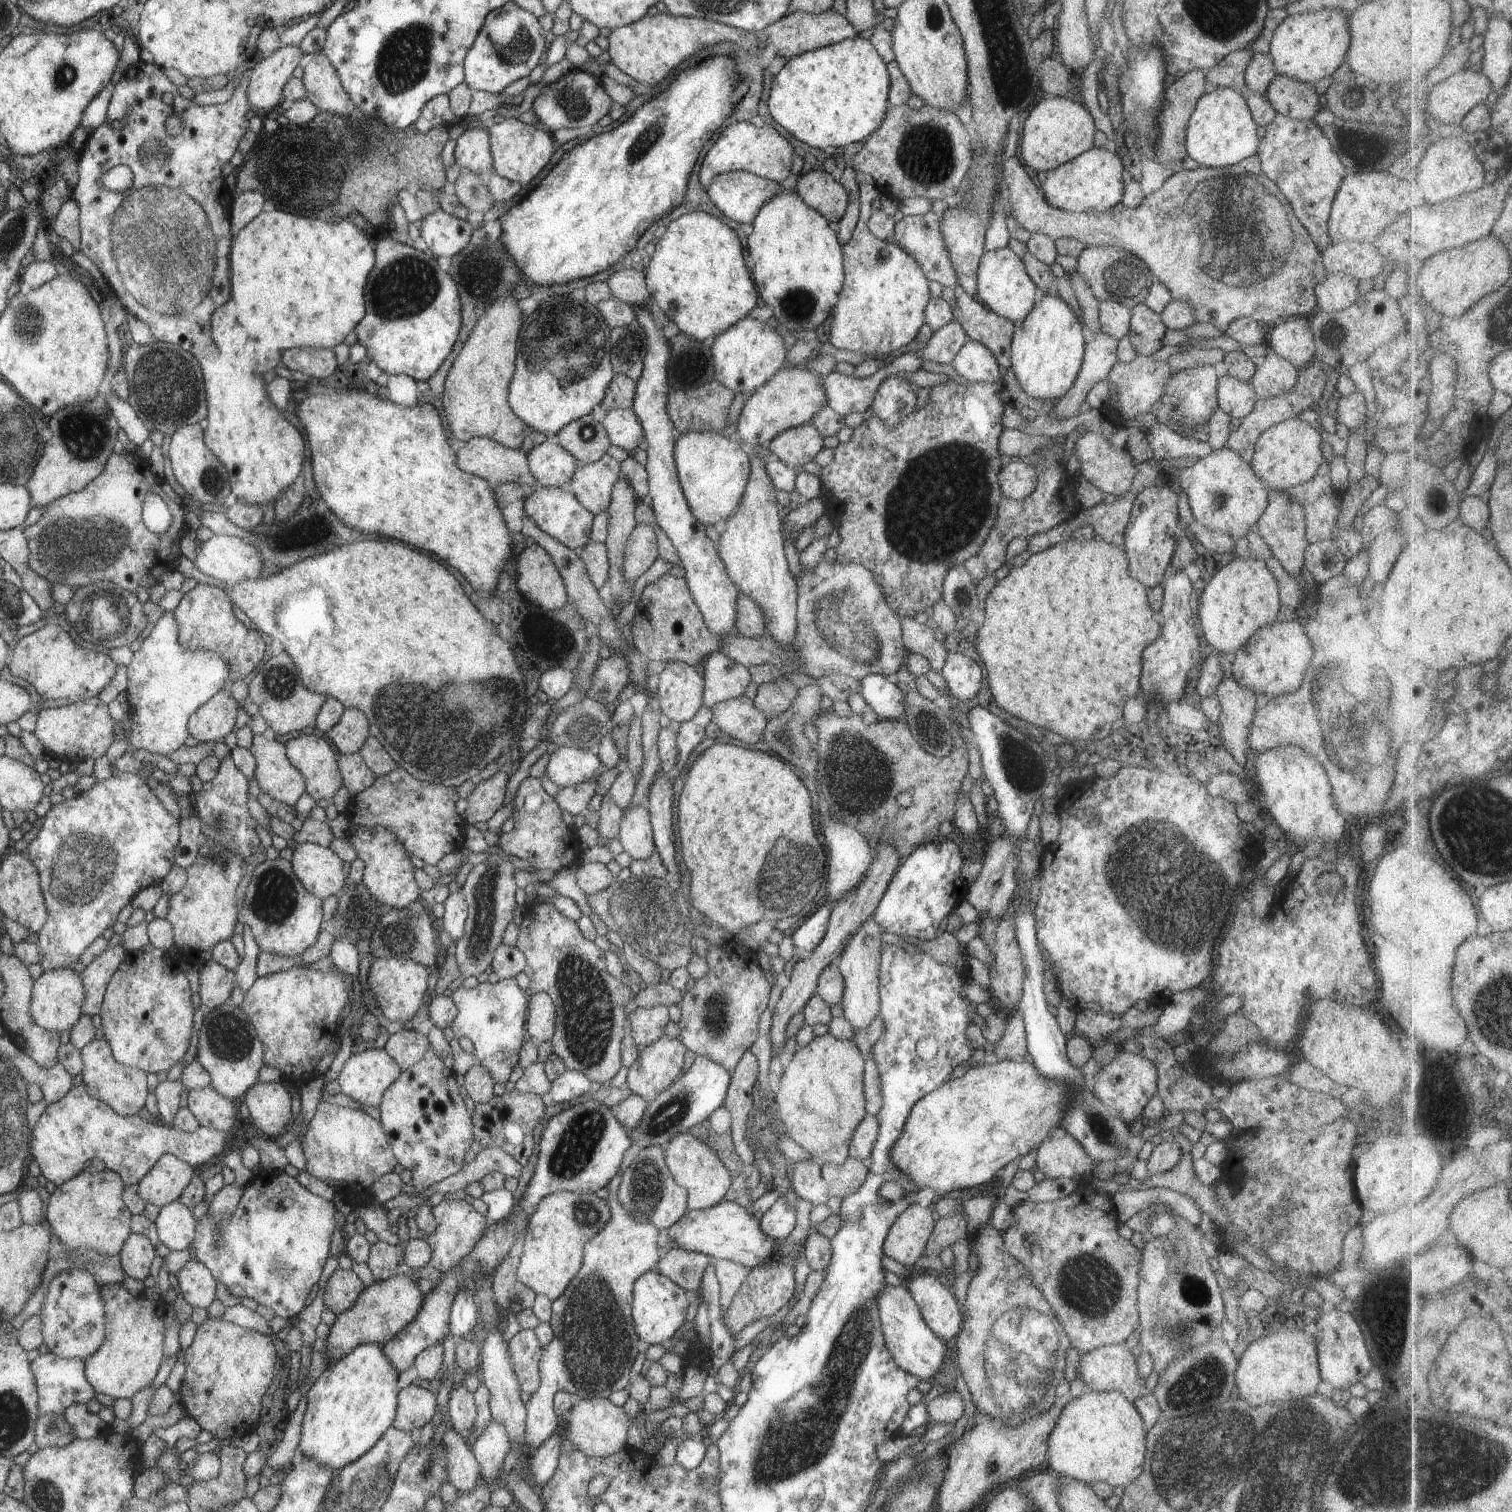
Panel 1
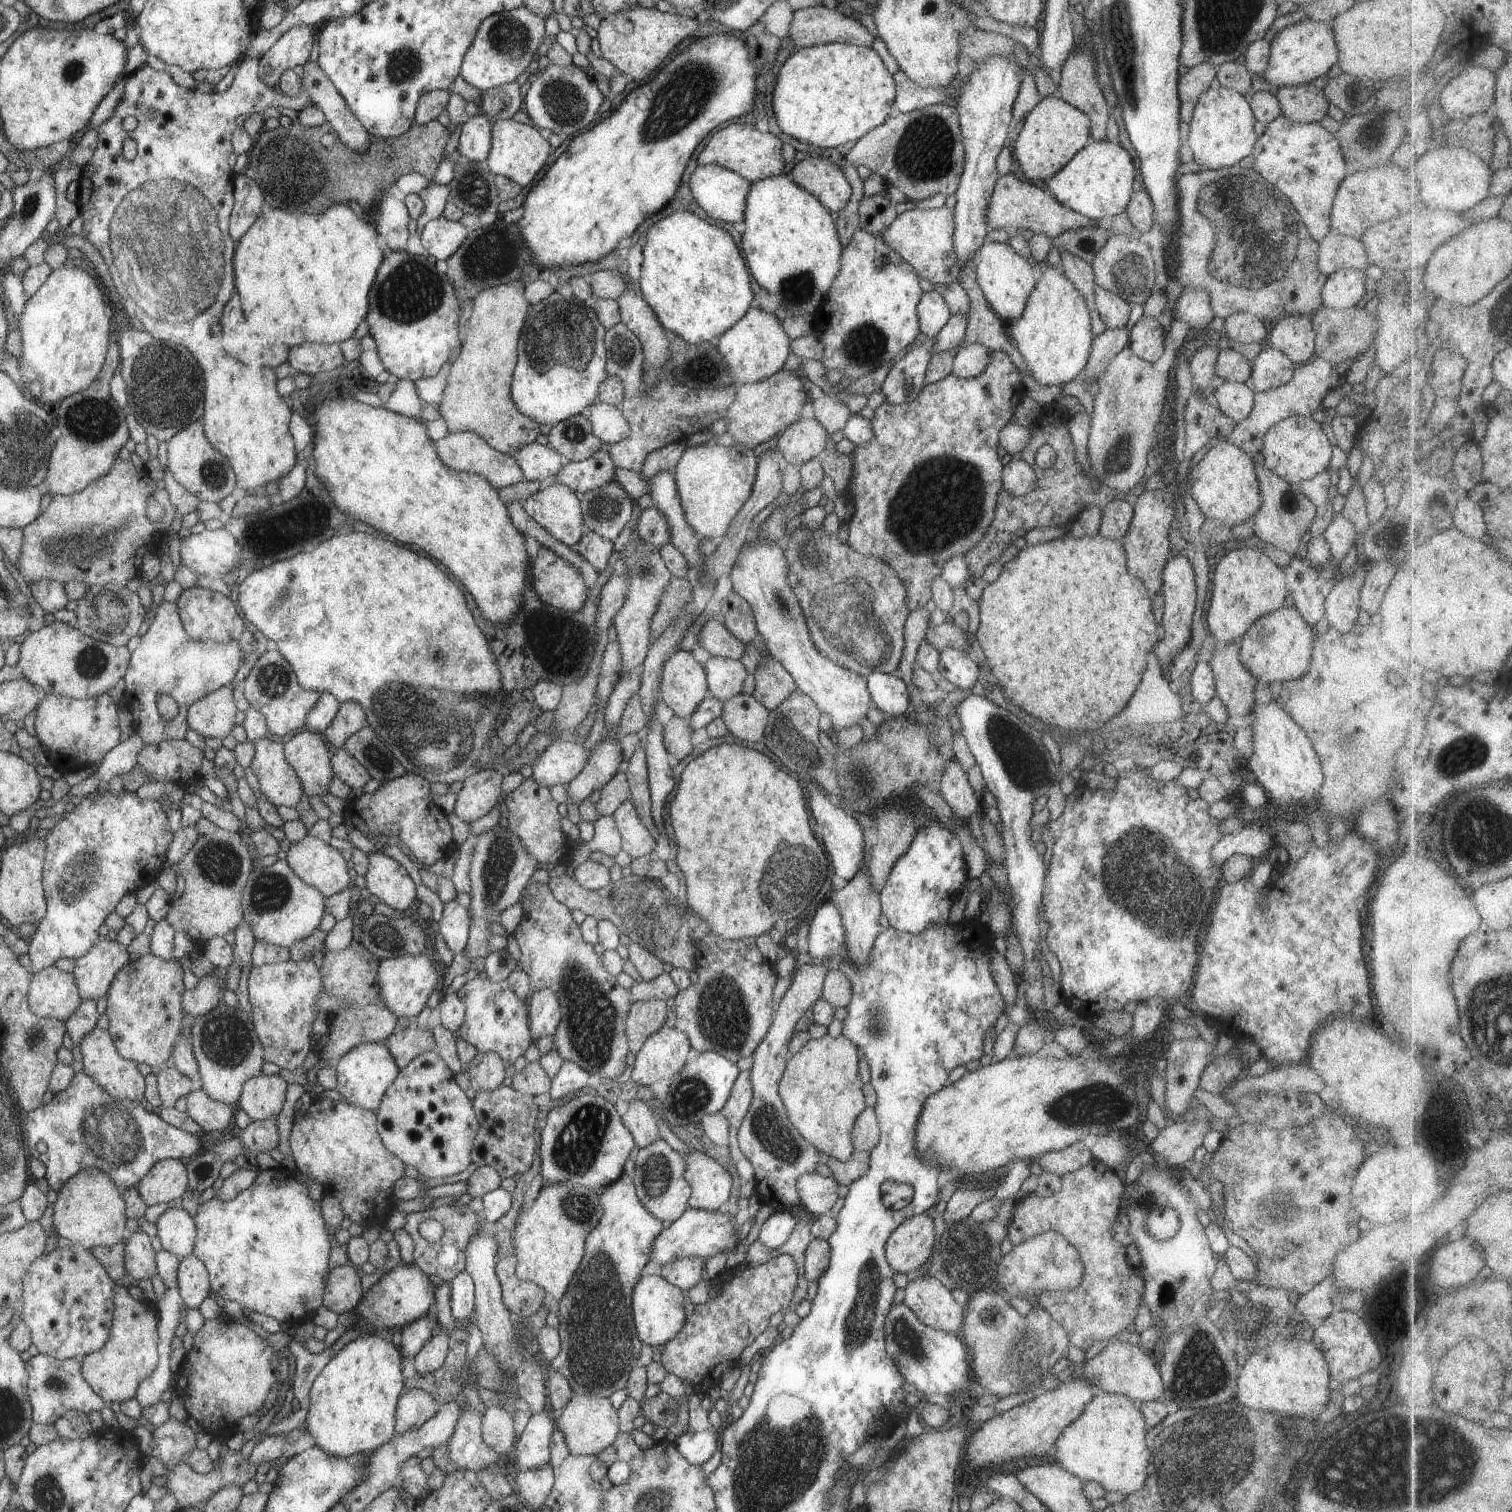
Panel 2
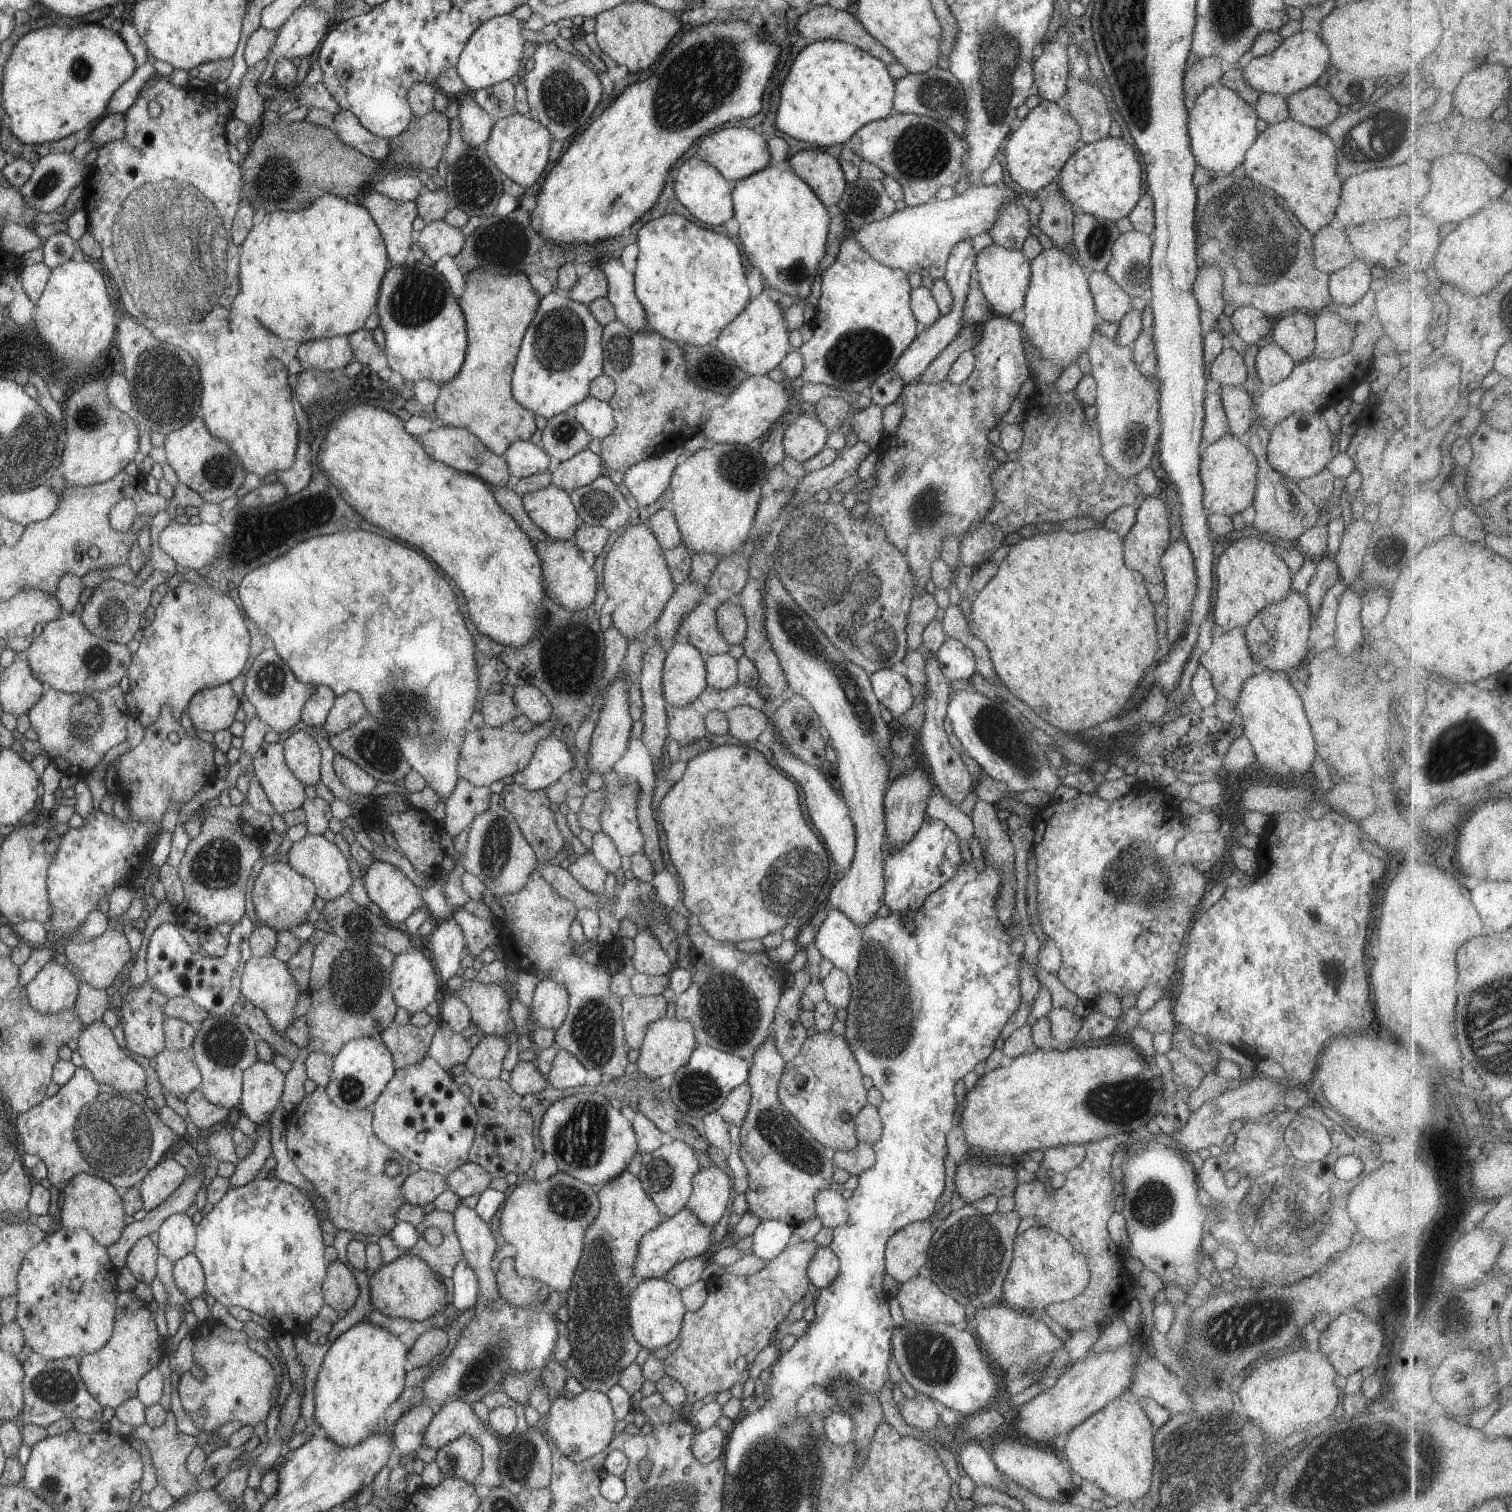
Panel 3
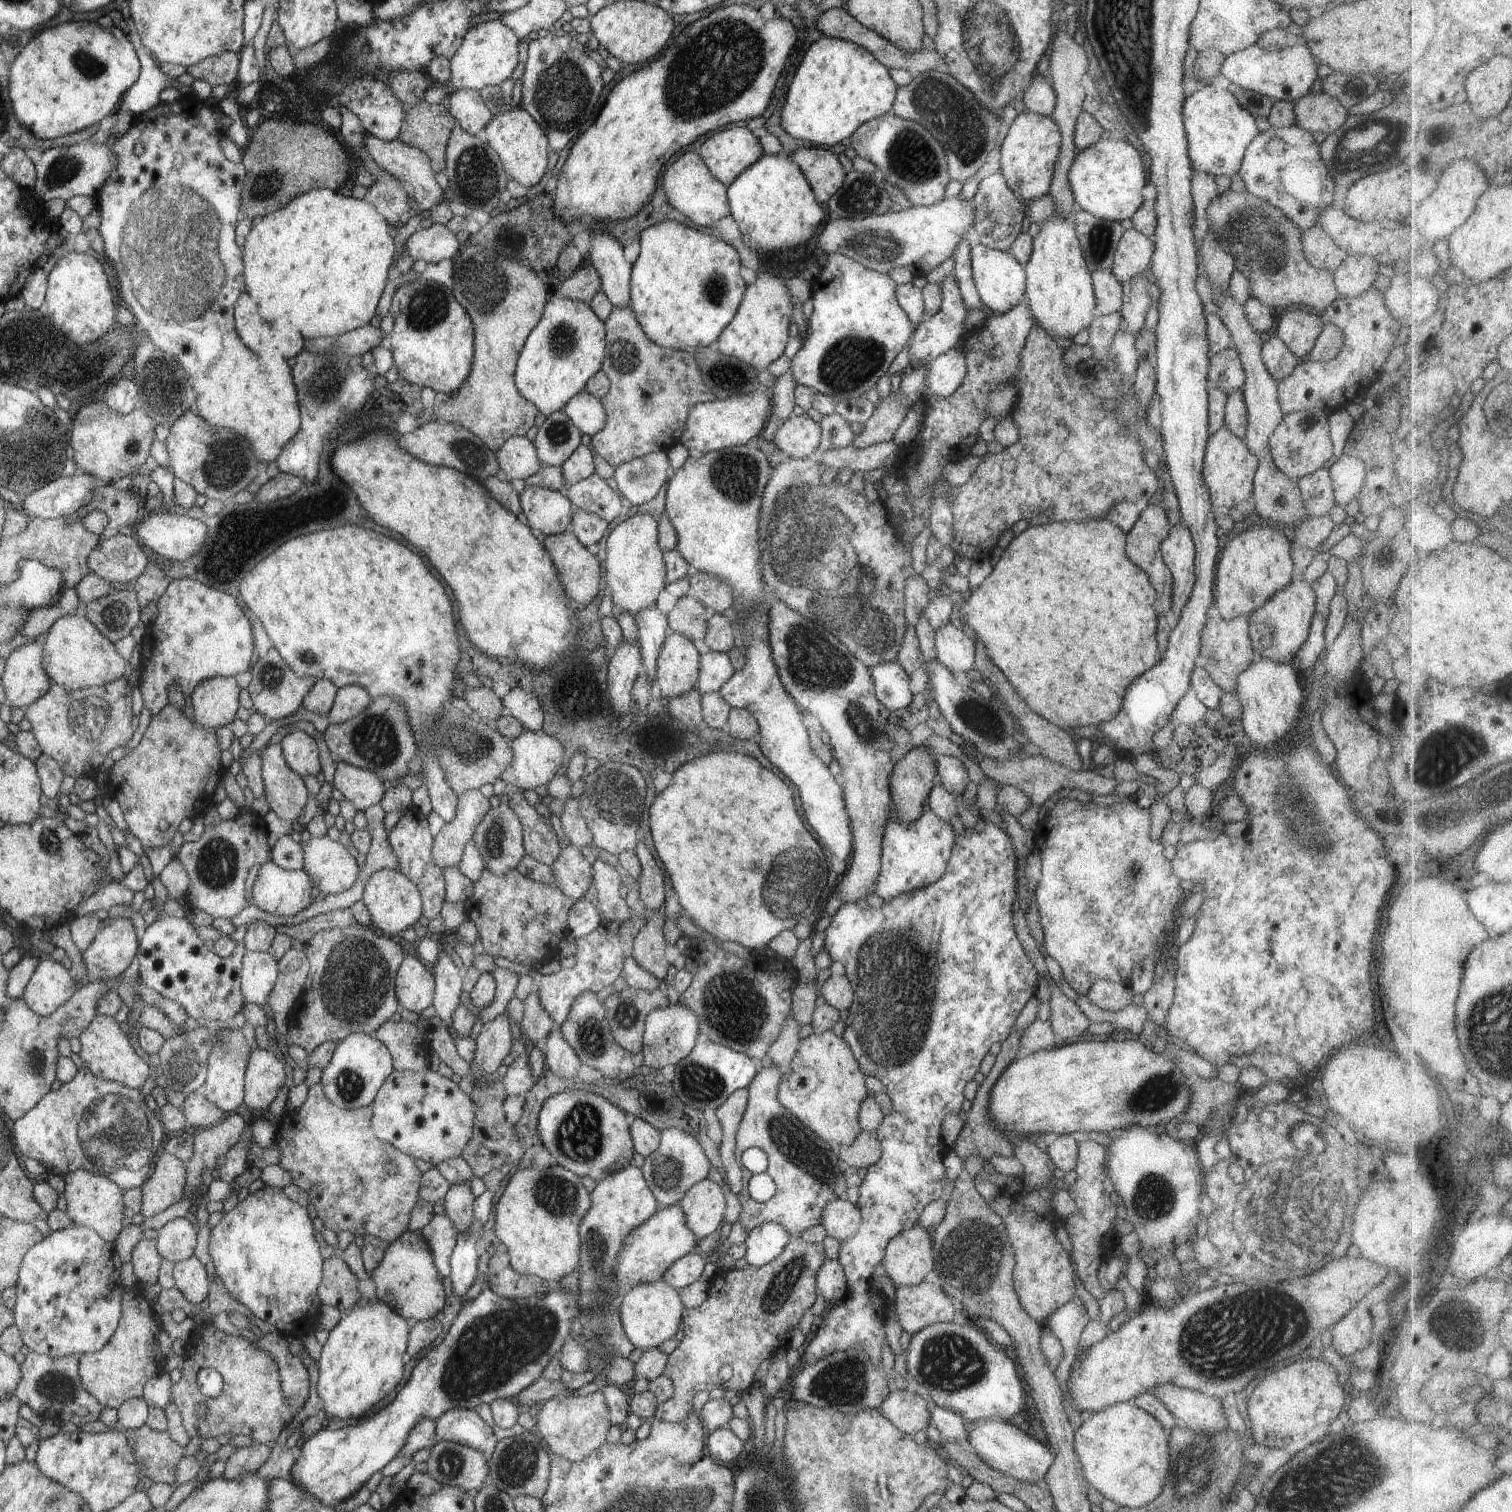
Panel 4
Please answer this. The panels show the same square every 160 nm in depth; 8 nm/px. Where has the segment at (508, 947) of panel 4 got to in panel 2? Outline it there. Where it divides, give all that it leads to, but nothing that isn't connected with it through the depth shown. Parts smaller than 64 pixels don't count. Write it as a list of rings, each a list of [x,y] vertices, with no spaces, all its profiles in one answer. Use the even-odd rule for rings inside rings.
[[[532,882],[524,890],[523,921],[517,935],[522,956],[520,968],[528,974],[531,993],[550,988],[559,996],[563,1019],[553,1035],[555,1049],[563,1061],[571,1061],[590,1074],[614,1076],[623,1074],[629,1042],[625,1023],[631,1004],[628,990],[604,968],[592,945],[584,942],[582,928],[572,920],[570,910],[555,898],[548,884]]]

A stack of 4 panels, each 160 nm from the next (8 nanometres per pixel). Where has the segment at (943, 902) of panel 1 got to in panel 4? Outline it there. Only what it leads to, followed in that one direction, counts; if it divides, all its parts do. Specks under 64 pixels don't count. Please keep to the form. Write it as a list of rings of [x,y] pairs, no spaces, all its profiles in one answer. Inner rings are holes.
[[[927,804],[920,818],[911,825],[903,825],[892,815],[886,823],[881,844],[881,869],[875,884],[876,896],[888,902],[905,892],[912,892],[940,880],[956,844],[955,836],[956,832],[950,823],[940,820]]]

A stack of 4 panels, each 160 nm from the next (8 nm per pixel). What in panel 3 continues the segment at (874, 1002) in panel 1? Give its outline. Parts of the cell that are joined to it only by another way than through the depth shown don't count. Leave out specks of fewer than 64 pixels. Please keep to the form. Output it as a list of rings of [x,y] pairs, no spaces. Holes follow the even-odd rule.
[[[772,571],[768,574],[766,588],[764,588],[764,607],[768,610],[764,629],[771,648],[779,659],[780,666],[789,688],[795,695],[802,696],[814,712],[820,722],[830,733],[830,744],[837,753],[838,766],[836,766],[836,779],[840,781],[840,794],[849,811],[850,819],[856,832],[856,845],[854,859],[850,869],[846,870],[844,878],[838,880],[828,894],[827,905],[831,909],[840,910],[846,914],[854,924],[866,926],[872,922],[883,905],[885,894],[884,884],[884,854],[886,846],[886,822],[884,813],[884,798],[890,780],[889,772],[891,763],[885,760],[882,750],[891,749],[892,735],[889,726],[882,719],[882,705],[876,699],[870,683],[870,673],[863,670],[840,654],[840,650],[828,640],[826,635],[815,624],[814,620],[796,604],[792,596],[782,585]]]

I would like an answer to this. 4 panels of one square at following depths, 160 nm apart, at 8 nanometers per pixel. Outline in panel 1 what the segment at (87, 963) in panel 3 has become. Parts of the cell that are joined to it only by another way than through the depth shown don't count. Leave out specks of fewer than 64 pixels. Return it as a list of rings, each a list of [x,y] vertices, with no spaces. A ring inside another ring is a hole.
[[[122,945],[108,947],[79,972],[85,988],[86,1000],[81,1008],[90,1018],[102,1012],[104,993],[110,977],[119,969],[127,956]]]

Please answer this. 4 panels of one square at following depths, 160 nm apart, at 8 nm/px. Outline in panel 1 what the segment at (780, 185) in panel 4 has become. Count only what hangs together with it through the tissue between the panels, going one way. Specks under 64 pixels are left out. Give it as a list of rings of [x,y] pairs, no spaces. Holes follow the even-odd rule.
[[[781,184],[781,192],[760,207],[753,220],[754,231],[748,236],[749,269],[756,290],[765,304],[772,306],[773,316],[778,320],[778,330],[798,333],[816,330],[831,314],[839,299],[845,279],[843,250],[837,232],[830,229],[827,218],[809,207],[797,194],[795,188]]]

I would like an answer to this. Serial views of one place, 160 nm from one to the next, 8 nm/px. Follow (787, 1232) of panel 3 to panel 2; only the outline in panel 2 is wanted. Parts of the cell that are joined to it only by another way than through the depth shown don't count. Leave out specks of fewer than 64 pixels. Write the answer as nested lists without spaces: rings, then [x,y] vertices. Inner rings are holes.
[[[774,1211],[764,1222],[758,1238],[770,1249],[779,1249],[793,1233],[797,1220],[788,1211]]]

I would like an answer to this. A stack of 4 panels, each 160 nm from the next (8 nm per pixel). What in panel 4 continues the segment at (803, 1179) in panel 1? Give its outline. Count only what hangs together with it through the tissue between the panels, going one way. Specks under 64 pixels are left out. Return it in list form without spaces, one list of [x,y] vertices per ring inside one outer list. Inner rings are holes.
[[[845,1197],[830,1201],[821,1215],[821,1224],[827,1236],[840,1242],[852,1238],[861,1223],[860,1209]]]

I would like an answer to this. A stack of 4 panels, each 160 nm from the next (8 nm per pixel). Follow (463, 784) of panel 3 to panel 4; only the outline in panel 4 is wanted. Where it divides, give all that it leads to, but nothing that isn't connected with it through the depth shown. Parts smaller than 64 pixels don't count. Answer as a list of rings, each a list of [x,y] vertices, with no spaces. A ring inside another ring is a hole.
[[[468,789],[458,797],[459,808],[454,820],[445,822],[434,838],[433,858],[442,870],[460,864],[466,843],[473,838],[474,829],[491,809],[489,797],[480,789]]]

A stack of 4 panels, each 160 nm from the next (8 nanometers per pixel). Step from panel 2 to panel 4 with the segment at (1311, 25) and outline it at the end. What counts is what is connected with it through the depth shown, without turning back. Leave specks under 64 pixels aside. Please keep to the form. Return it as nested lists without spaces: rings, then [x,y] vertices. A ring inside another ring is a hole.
[[[1306,44],[1296,45],[1293,47],[1284,47],[1283,49],[1266,49],[1258,45],[1252,45],[1243,51],[1225,57],[1221,66],[1221,73],[1230,80],[1231,83],[1237,84],[1241,89],[1256,92],[1262,96],[1274,99],[1276,101],[1300,100],[1303,96],[1310,93],[1310,87],[1317,78],[1318,60],[1312,54],[1309,46]]]

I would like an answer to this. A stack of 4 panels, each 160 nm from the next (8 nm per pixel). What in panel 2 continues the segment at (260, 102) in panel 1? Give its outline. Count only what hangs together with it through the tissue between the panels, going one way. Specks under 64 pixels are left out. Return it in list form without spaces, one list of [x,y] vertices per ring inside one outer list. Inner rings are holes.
[[[310,25],[291,28],[259,58],[260,74],[264,74],[268,86],[276,86],[286,70],[304,66],[309,61],[317,29],[317,26]]]

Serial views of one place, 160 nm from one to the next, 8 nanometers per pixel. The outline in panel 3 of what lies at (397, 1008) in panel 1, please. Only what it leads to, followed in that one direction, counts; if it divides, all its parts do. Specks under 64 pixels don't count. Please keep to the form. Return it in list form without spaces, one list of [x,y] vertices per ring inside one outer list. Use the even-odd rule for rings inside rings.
[[[412,949],[395,956],[391,970],[391,987],[399,1008],[410,1015],[423,1011],[438,994],[438,974],[432,962],[420,952]]]

